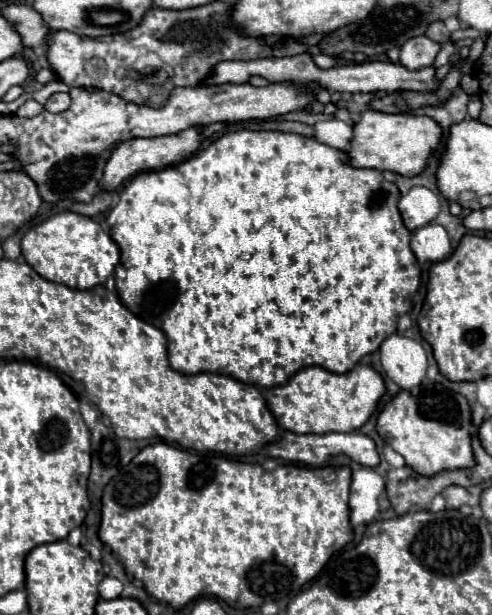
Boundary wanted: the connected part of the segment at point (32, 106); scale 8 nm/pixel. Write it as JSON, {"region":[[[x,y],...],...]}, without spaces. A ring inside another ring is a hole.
{"region":[[[27,99],[19,109],[17,109],[17,117],[35,117],[35,115],[39,115],[39,111],[43,111],[43,105],[39,105],[37,101],[33,101],[33,99]]]}

